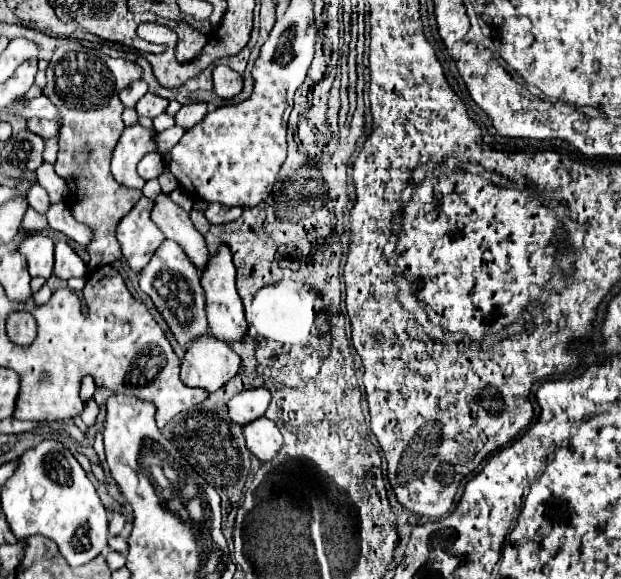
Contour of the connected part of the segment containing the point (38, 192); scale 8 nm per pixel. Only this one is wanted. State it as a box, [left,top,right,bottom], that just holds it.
[28,184,48,214]

